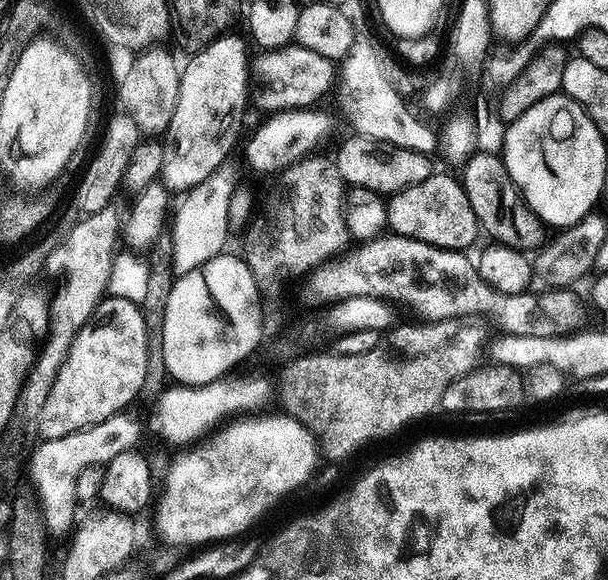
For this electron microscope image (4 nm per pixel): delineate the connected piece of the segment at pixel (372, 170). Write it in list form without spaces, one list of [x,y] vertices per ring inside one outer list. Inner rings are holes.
[[[349,135],[338,147],[335,160],[346,186],[367,187],[367,191],[382,195],[392,195],[407,187],[415,187],[415,183],[423,183],[423,179],[435,172],[435,165],[429,162],[432,160],[426,154],[360,135]]]

